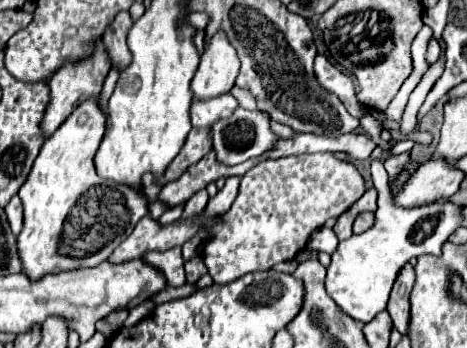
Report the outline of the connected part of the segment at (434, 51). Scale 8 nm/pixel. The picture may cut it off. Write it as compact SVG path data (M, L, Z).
M432 35L430 41L428 41L428 51L426 51L426 63L428 65L434 65L438 61L438 55L440 55L440 45L436 41L436 37Z

